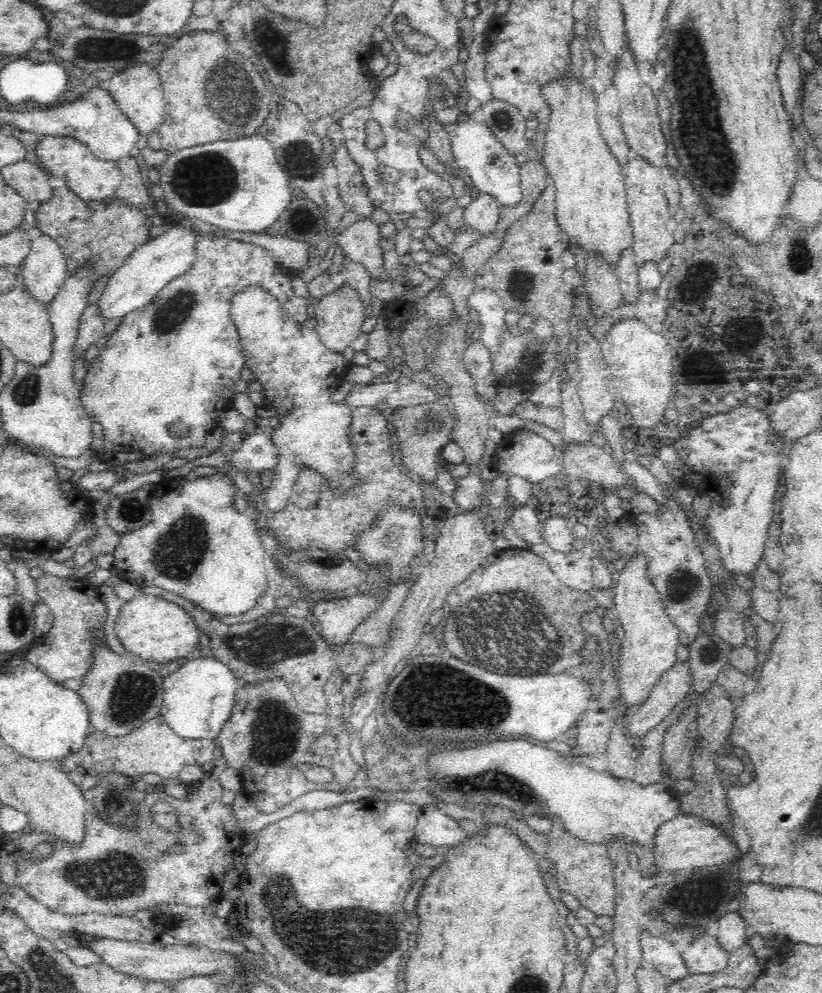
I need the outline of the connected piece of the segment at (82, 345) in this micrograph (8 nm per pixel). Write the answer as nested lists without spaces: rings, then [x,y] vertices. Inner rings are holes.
[[[98,304],[90,305],[78,320],[78,338],[73,347],[73,358],[80,358],[92,344],[102,344],[105,340],[106,319],[100,317]]]

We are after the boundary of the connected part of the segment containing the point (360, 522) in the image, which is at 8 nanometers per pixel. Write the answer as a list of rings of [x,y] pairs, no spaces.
[[[376,406],[353,408],[350,435],[357,447],[357,472],[361,476],[362,484],[358,484],[348,494],[336,494],[337,491],[332,492],[315,470],[304,468],[295,480],[286,508],[272,511],[272,516],[265,518],[264,528],[260,531],[265,530],[271,536],[276,535],[284,551],[316,547],[330,554],[344,553],[347,548],[353,548],[357,534],[371,524],[379,505],[386,504],[386,501],[402,503],[420,512],[426,506],[422,496],[422,484],[404,473],[392,461],[393,442],[386,425],[386,418]]]

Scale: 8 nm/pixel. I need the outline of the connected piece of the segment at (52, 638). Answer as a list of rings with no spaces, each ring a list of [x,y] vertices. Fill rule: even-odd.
[[[48,573],[35,580],[39,598],[53,614],[50,630],[23,652],[31,663],[42,667],[48,676],[59,683],[70,678],[79,679],[90,674],[94,666],[94,650],[98,644],[106,646],[104,626],[108,618],[108,608],[99,594],[98,586],[88,580],[66,578]]]

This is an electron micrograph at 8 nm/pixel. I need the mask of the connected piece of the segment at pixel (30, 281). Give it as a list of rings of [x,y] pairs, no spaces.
[[[45,234],[40,235],[35,240],[31,240],[28,256],[23,258],[19,265],[22,268],[19,275],[21,286],[24,287],[31,298],[34,298],[34,301],[38,301],[48,308],[58,295],[58,292],[60,292],[60,288],[67,276],[66,259],[58,243],[55,243],[54,240]]]

